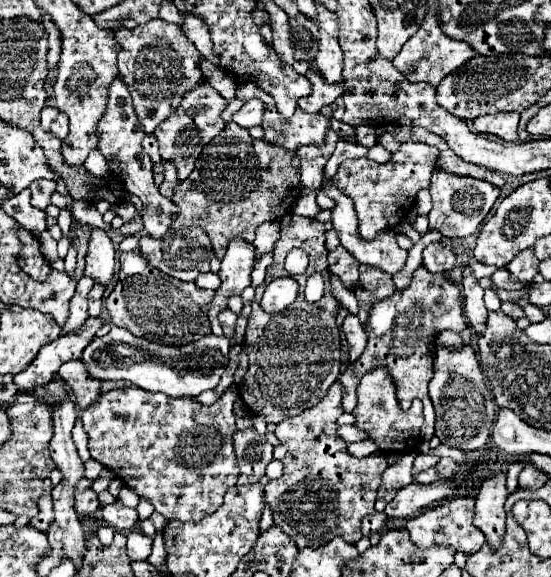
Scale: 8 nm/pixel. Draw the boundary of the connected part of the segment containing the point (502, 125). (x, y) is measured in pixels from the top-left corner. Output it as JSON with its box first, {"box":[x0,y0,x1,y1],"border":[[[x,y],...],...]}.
{"box":[473,112,519,142],"border":[[[495,112],[485,114],[473,120],[473,126],[481,134],[495,134],[505,142],[515,142],[517,138],[517,126],[519,126],[519,114],[515,112]]]}

